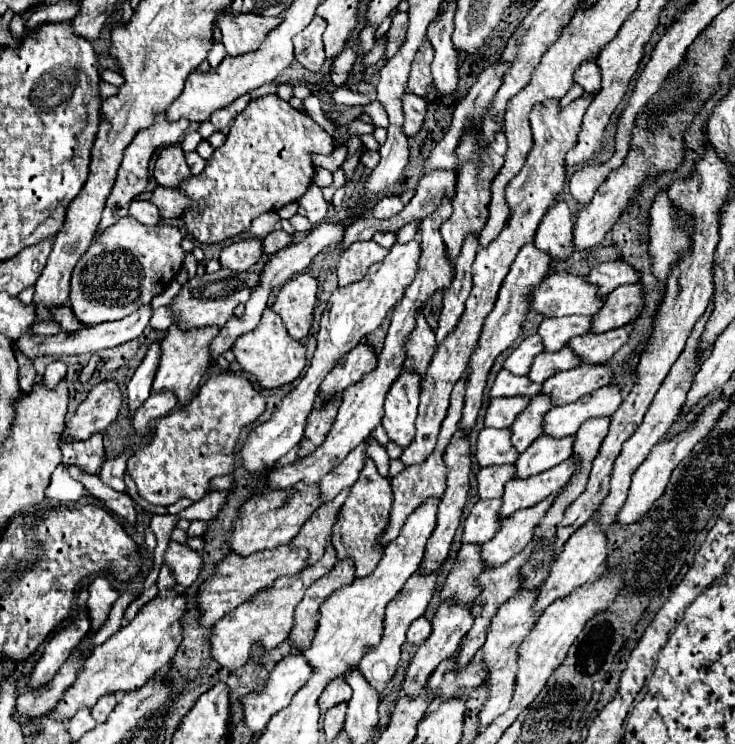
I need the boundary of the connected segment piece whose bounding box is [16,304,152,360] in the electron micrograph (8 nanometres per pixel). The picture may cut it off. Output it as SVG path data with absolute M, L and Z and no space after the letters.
M148 304L148 306L140 306L140 310L136 310L136 314L130 314L124 320L104 322L100 326L90 326L90 328L78 330L74 334L56 334L56 336L32 336L32 334L26 334L16 342L16 348L24 356L28 356L30 360L34 360L36 356L54 356L54 358L58 358L58 356L66 356L66 354L86 354L86 352L96 352L96 350L104 350L104 348L114 348L114 346L120 346L120 344L124 344L128 340L138 338L144 332L144 328L148 326L150 318L152 318L152 308Z

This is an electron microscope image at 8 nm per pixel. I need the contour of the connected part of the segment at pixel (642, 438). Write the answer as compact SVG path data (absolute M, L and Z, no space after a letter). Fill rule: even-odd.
M712 304L708 306L708 310L702 314L702 318L696 322L696 326L692 328L692 334L688 336L688 342L680 354L680 358L674 362L672 370L668 372L666 380L662 382L660 390L656 392L646 416L644 416L644 422L640 424L640 428L624 442L622 446L622 452L620 456L616 458L616 464L614 464L614 472L612 472L612 480L610 480L610 494L604 498L602 502L602 510L598 510L598 516L600 516L600 526L602 530L608 530L608 526L612 524L612 520L616 518L620 506L626 502L626 496L628 496L628 488L630 488L630 482L632 482L632 474L636 472L636 468L644 462L644 458L650 454L652 446L658 444L668 428L672 426L672 422L678 418L680 414L680 406L684 406L684 394L688 394L688 386L692 386L692 374L696 372L696 366L700 366L700 362L696 362L696 350L700 350L700 330L704 330L704 322L708 322L708 314L712 314Z

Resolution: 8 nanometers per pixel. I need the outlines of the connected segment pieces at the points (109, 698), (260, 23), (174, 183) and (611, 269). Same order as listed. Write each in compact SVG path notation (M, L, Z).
M106 694L106 696L100 698L100 700L96 702L96 706L92 708L92 718L94 718L96 722L106 722L108 716L110 716L110 712L114 710L114 706L116 706L116 698L114 698L112 694Z
M226 12L218 18L218 28L222 30L228 56L240 56L258 50L268 36L268 30L276 28L278 24L280 18L266 18L258 14L234 16L232 12Z
M180 146L164 148L154 166L156 182L164 188L178 188L180 182L184 182L188 176L190 170L184 160L184 150Z
M616 260L616 262L604 262L590 270L588 280L600 286L600 294L610 294L622 284L634 284L640 280L640 274L632 270L632 266Z

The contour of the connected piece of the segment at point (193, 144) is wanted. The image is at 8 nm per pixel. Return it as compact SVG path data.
M188 132L188 134L184 136L184 140L182 140L182 148L184 148L186 152L194 152L202 140L204 140L204 138L202 138L198 132Z

